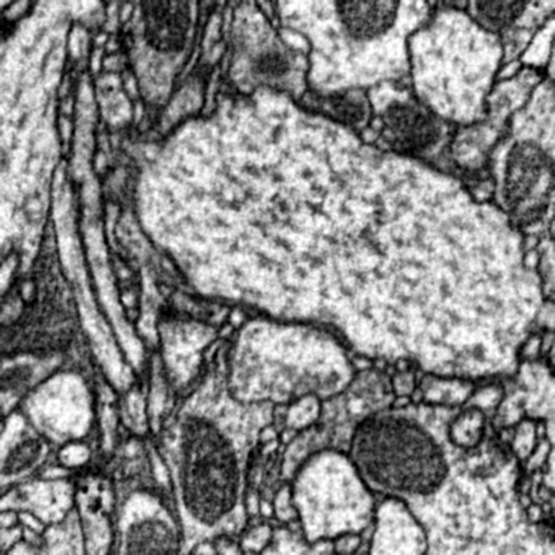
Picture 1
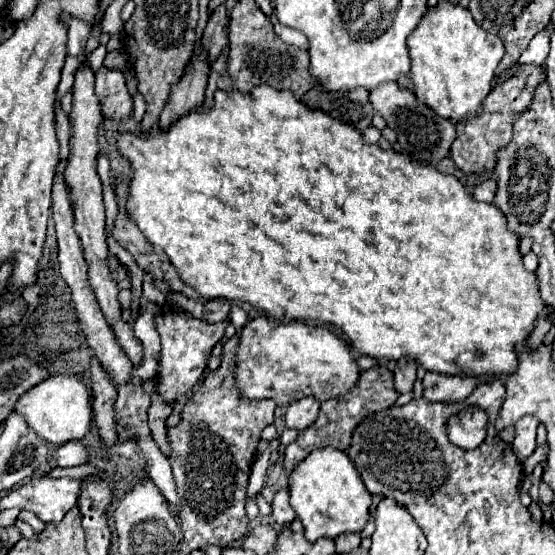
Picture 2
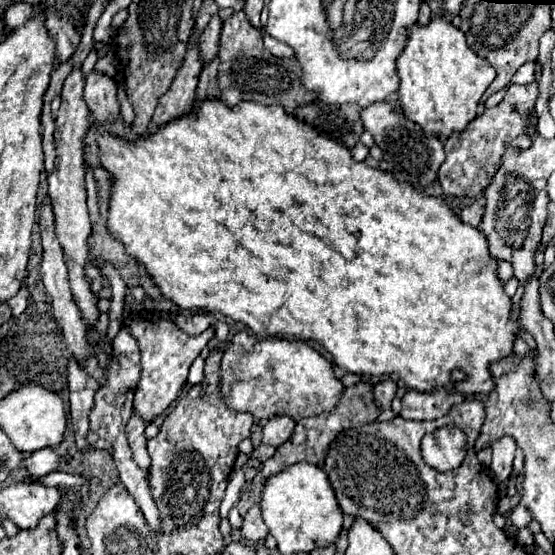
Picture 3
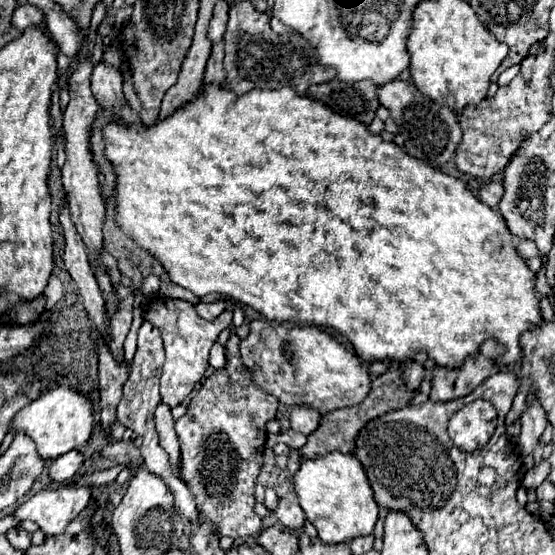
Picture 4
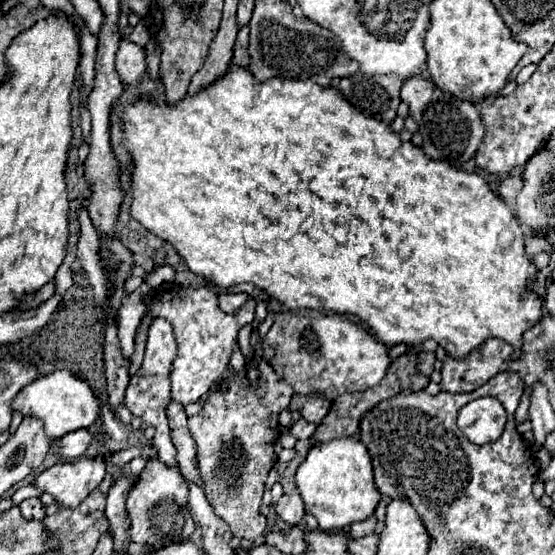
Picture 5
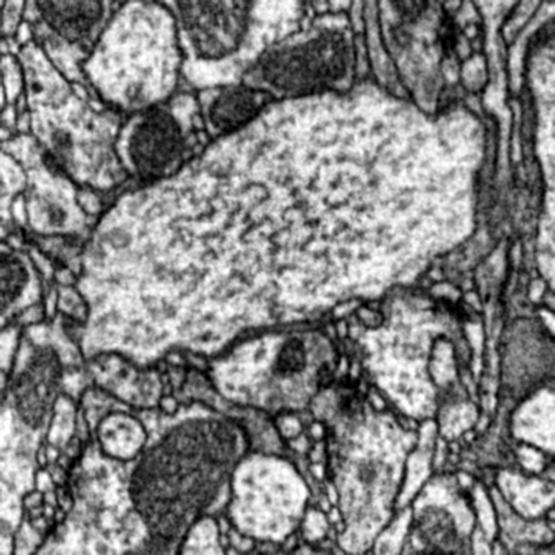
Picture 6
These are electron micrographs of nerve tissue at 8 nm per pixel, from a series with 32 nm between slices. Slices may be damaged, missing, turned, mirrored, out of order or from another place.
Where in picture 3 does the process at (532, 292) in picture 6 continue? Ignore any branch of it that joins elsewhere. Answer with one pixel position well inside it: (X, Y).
(21, 303)

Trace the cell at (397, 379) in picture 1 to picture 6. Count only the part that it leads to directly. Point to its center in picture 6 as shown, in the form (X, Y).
(176, 373)

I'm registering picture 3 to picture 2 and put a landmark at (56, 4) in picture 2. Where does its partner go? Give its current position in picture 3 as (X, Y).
(47, 11)

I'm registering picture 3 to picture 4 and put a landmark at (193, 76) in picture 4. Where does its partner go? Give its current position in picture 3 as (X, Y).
(187, 84)

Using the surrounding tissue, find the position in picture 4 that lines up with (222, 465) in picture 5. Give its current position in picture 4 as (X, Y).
(211, 465)

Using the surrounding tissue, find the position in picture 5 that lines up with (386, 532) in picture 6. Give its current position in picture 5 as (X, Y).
(217, 517)

